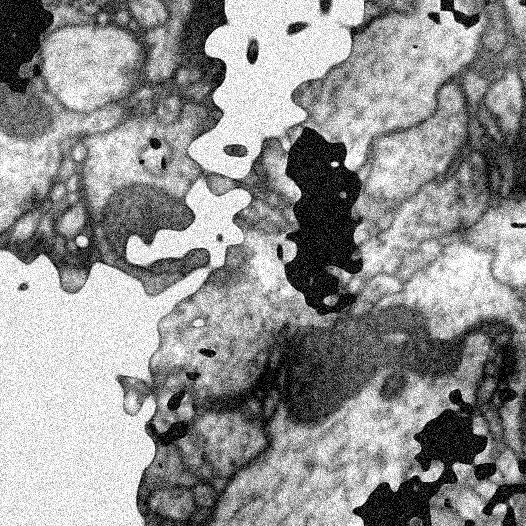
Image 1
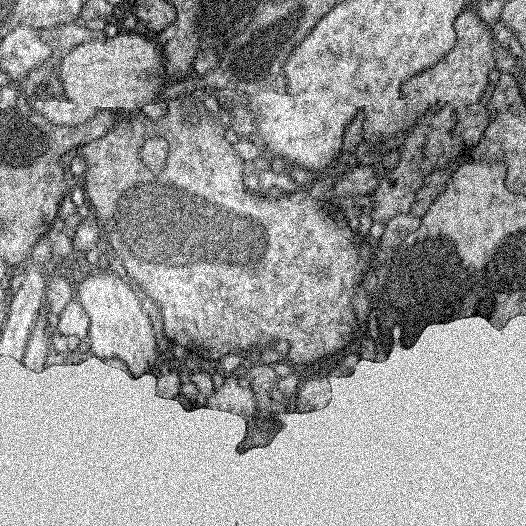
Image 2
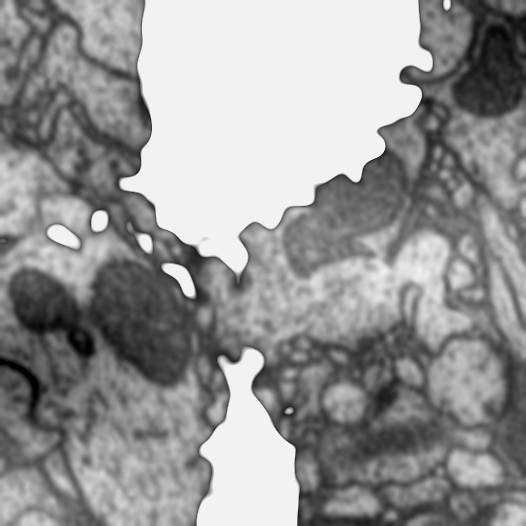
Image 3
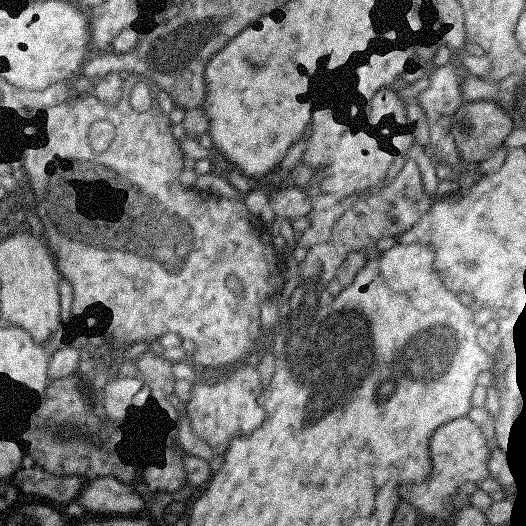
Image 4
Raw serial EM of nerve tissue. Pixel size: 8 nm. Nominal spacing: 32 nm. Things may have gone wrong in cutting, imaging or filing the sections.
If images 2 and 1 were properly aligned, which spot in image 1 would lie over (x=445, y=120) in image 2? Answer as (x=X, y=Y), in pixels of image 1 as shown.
(x=448, y=193)

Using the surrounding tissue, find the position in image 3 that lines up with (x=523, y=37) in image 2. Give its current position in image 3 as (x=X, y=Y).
(x=13, y=56)

